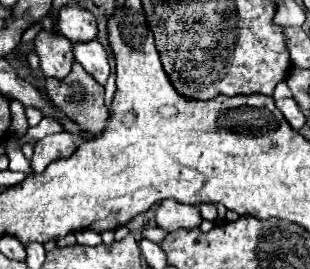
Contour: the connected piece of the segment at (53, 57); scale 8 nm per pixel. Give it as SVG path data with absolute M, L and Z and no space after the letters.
M40 31L36 37L36 53L40 57L44 77L54 77L62 81L72 71L72 43L64 35Z

